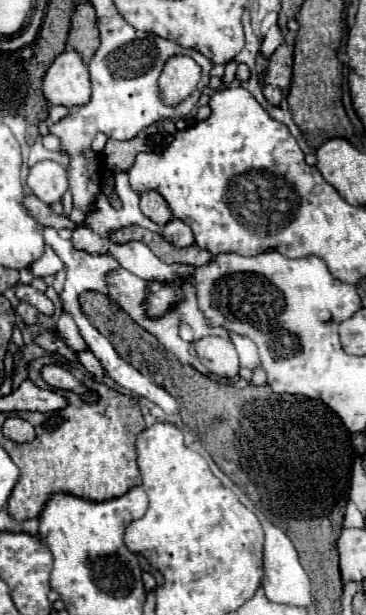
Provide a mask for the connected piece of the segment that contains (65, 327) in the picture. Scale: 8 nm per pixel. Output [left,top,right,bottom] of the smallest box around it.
[57,313,89,353]

